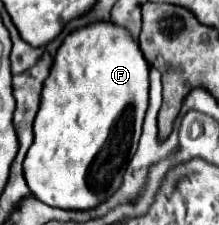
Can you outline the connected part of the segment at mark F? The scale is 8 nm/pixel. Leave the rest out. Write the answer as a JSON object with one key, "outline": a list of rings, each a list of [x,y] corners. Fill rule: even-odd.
{"outline":[[[96,21],[66,35],[44,81],[40,109],[34,119],[34,143],[24,159],[24,177],[30,191],[46,205],[60,209],[90,209],[108,199],[120,187],[128,161],[138,147],[148,109],[148,89],[150,63],[124,27],[112,21]]]}

